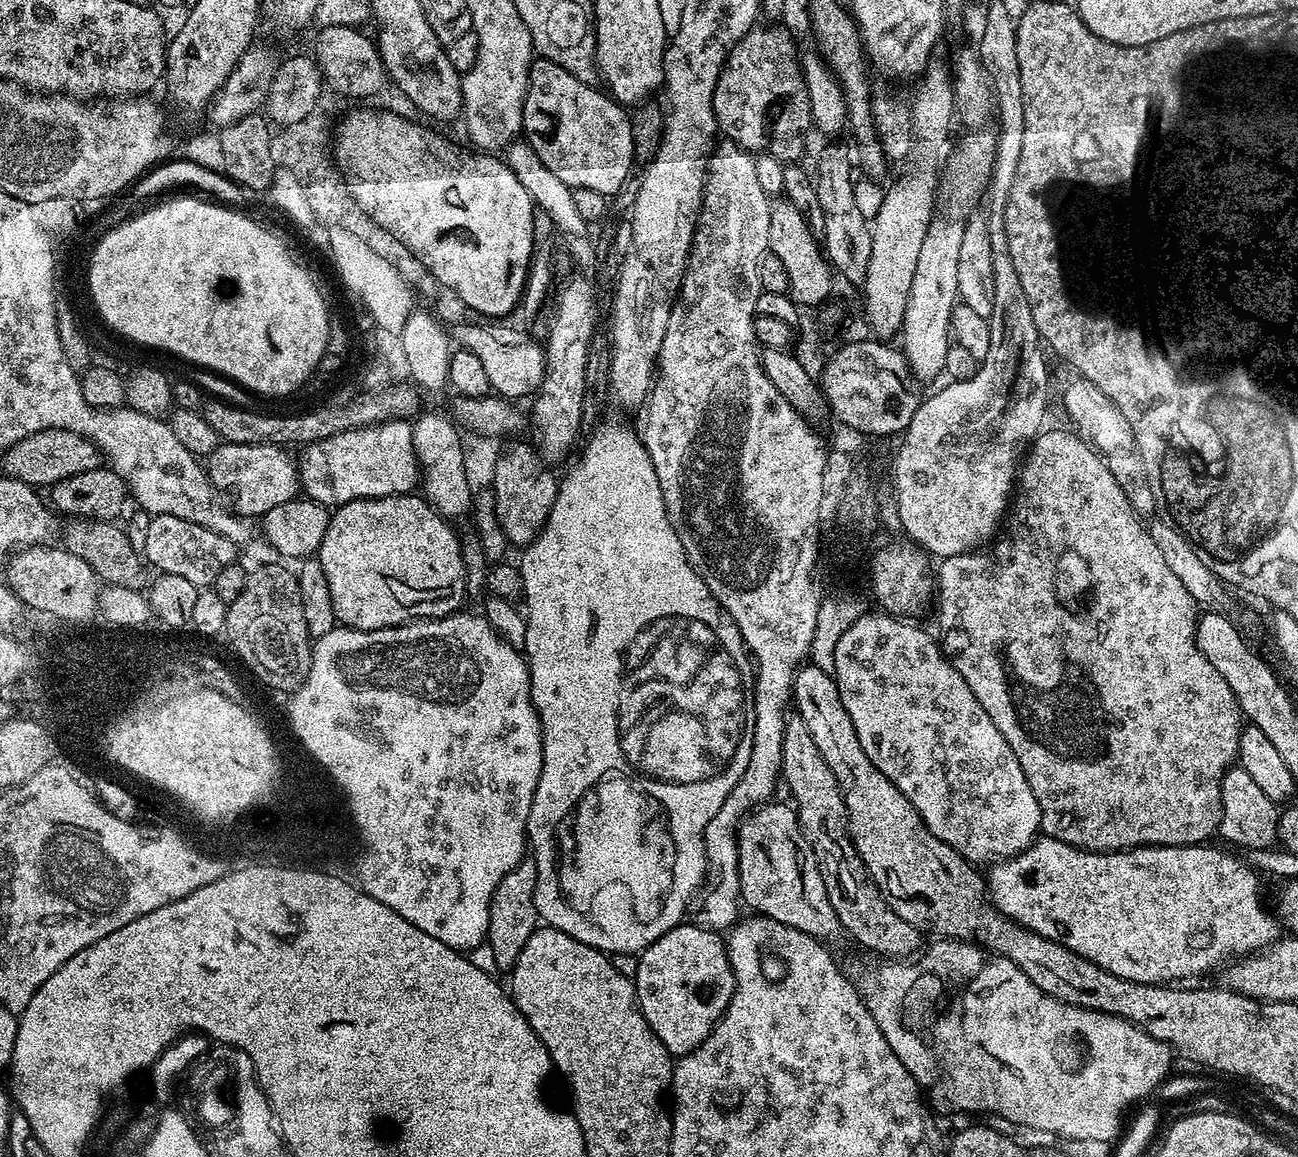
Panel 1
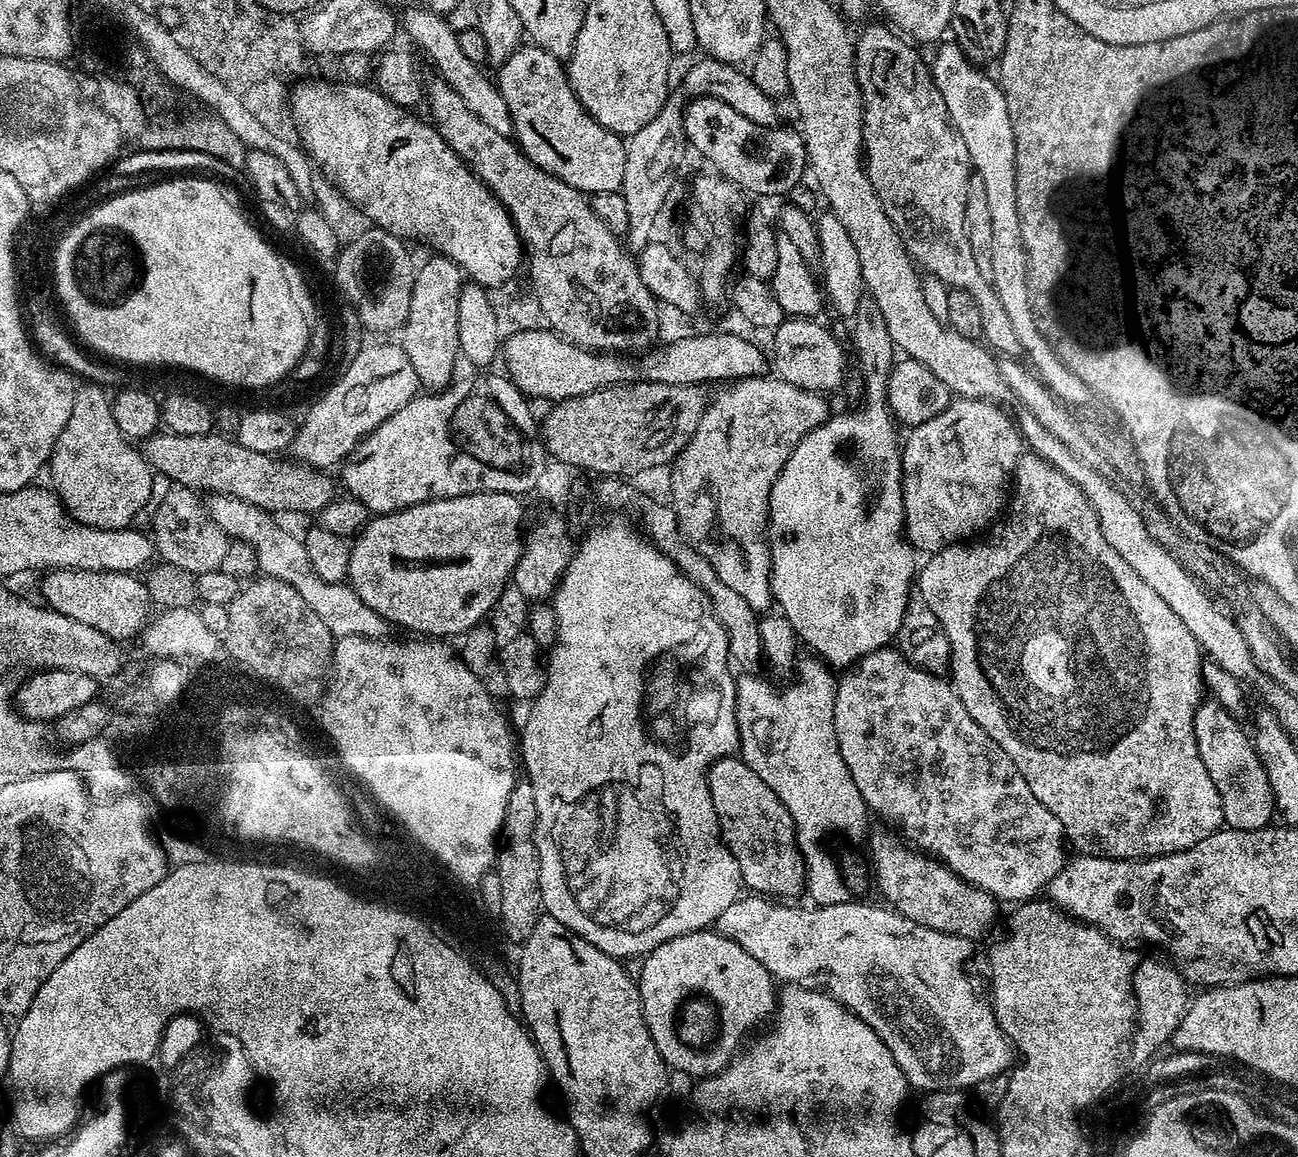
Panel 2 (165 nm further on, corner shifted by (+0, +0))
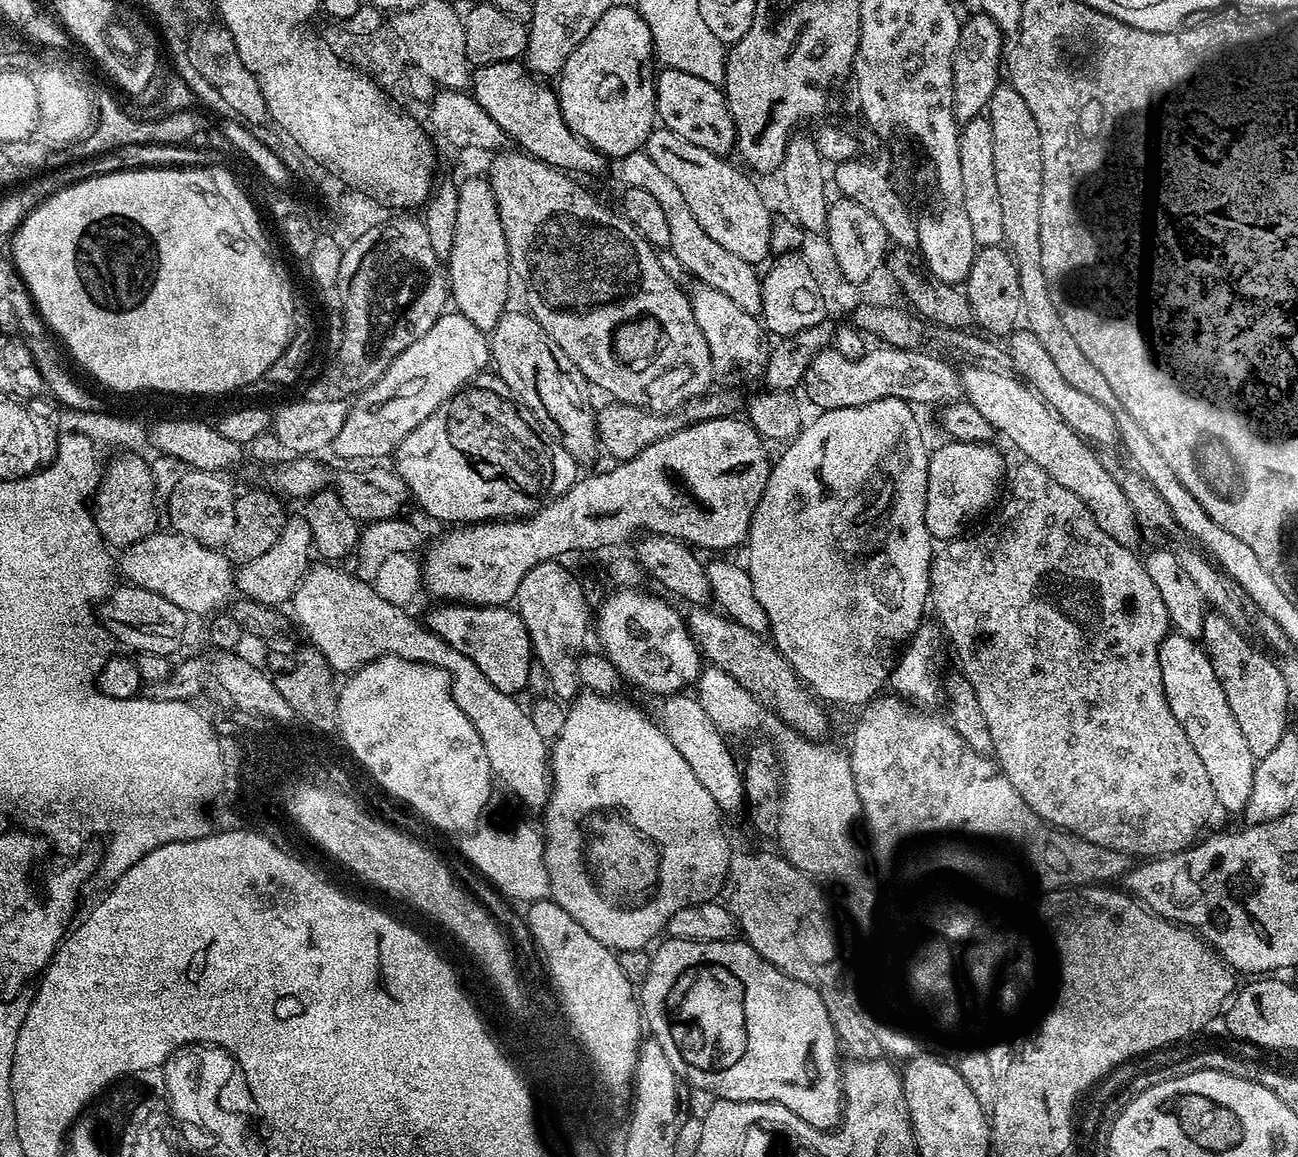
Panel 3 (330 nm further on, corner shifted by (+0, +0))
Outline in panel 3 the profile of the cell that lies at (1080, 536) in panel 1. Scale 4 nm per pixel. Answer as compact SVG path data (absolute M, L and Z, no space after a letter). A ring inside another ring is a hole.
M1020 462L1020 465L1013 472L1011 469L1010 475L1007 477L1006 492L1007 490L1008 497L1005 498L1004 505L1001 506L1000 513L996 516L996 521L989 528L984 528L981 532L974 533L973 536L961 534L956 539L947 541L941 547L944 549L941 552L939 549L933 555L930 582L928 583L931 607L933 609L936 607L936 612L940 615L940 620L944 623L944 628L948 631L948 636L952 639L953 646L956 647L956 656L960 659L961 666L964 667L961 668L962 675L970 682L970 686L974 686L974 694L978 694L978 706L982 706L982 715L986 717L986 726L990 726L992 749L995 759L998 761L999 771L1008 777L1008 781L1022 793L1024 801L1042 819L1047 820L1049 824L1056 825L1057 828L1074 832L1077 836L1083 836L1085 840L1090 840L1103 848L1113 848L1134 858L1136 855L1140 856L1138 858L1159 858L1167 856L1170 852L1182 852L1185 848L1192 847L1193 844L1197 843L1201 833L1205 831L1203 828L1207 826L1208 819L1215 812L1218 812L1218 805L1214 794L1214 786L1210 786L1210 774L1206 774L1206 766L1202 766L1202 758L1198 758L1198 750L1194 750L1190 738L1186 738L1186 730L1178 722L1174 710L1170 710L1170 702L1164 693L1164 682L1162 680L1162 670L1160 669L1160 643L1163 642L1164 637L1170 631L1170 621L1166 610L1166 602L1162 598L1162 594L1158 592L1158 586L1154 586L1154 582L1150 582L1150 574L1146 574L1143 559L1139 555L1136 557L1132 553L1135 551L1129 545L1120 544L1112 538L1098 524L1095 517L1092 516L1091 510L1073 492L1066 490L1066 486L1058 486L1058 482L1054 482L1054 478L1050 478L1050 474L1046 474L1046 470L1042 470L1042 466L1031 462Z

